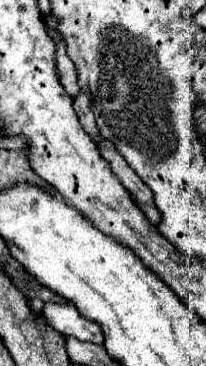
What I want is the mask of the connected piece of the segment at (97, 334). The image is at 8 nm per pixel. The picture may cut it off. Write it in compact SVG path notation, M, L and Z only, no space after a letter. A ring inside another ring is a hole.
M48 302L48 304L44 304L42 316L48 322L48 326L52 326L56 332L60 332L66 338L74 336L84 342L96 342L96 344L104 342L104 334L100 330L100 326L92 320L82 318L80 312L72 304Z

